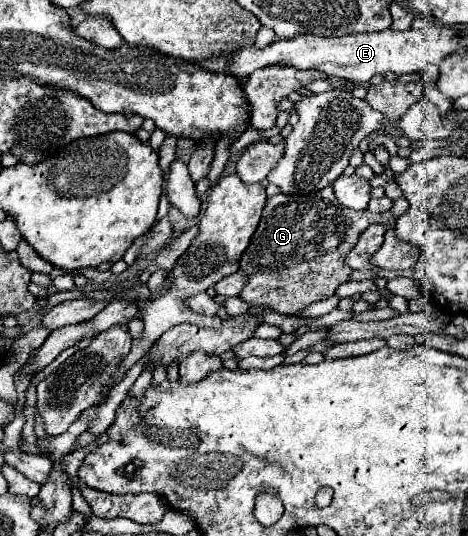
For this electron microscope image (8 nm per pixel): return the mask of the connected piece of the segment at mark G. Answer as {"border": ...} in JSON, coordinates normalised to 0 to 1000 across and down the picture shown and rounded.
{"border":[[[707,349],[669,364],[596,360],[571,368],[553,424],[515,479],[511,506],[528,513],[528,528],[511,558],[532,569],[571,569],[600,588],[630,588],[673,562],[712,554],[716,539],[746,524],[750,498],[737,491],[737,476],[771,435],[801,416],[840,427],[844,405],[835,394],[793,397],[733,386]]]}

